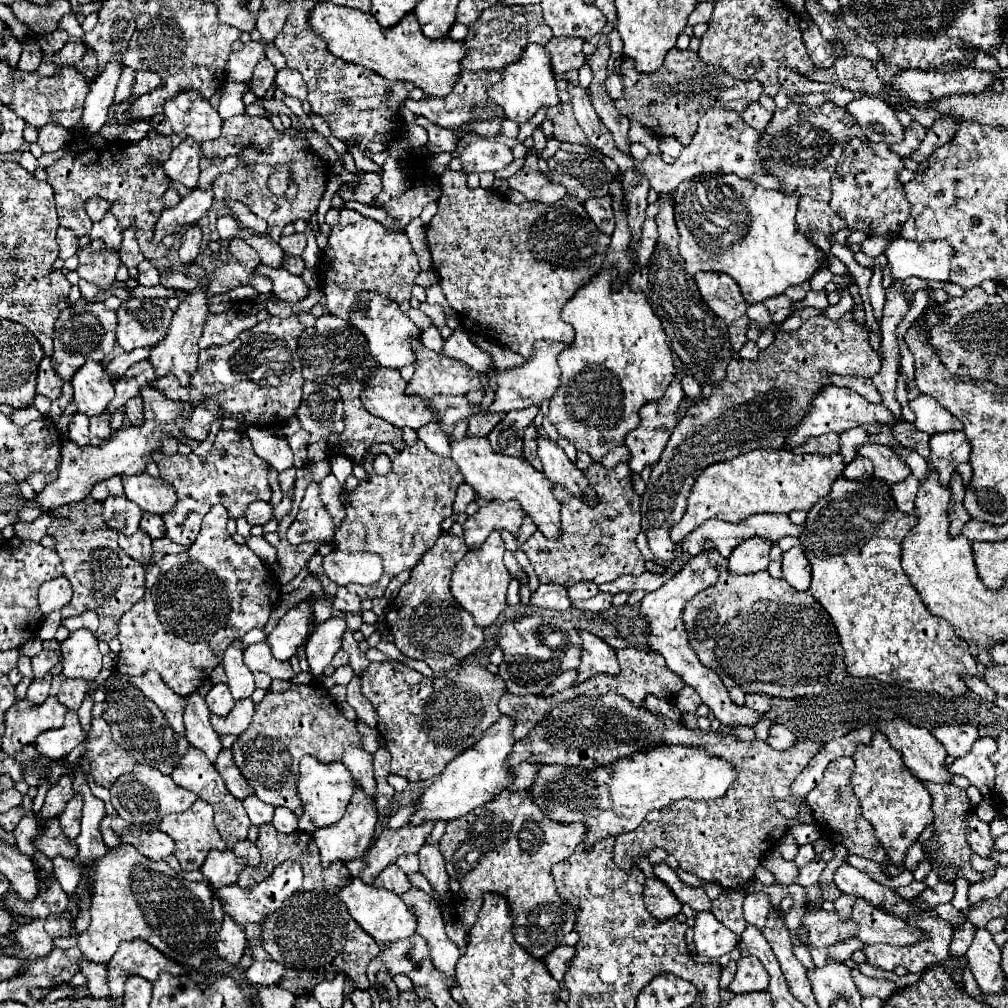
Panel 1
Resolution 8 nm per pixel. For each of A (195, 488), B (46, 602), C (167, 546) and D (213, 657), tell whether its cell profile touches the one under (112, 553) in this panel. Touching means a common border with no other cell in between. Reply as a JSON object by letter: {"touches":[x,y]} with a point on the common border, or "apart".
{"A":"apart","B":{"touches":[71,590]},"C":"apart","D":{"touches":[134,604]}}

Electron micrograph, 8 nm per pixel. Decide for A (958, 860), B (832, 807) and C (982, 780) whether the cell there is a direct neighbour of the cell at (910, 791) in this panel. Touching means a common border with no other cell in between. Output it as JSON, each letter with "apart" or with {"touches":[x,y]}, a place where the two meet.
{"A":{"touches":[931,801]},"B":{"touches":[864,815]},"C":"apart"}

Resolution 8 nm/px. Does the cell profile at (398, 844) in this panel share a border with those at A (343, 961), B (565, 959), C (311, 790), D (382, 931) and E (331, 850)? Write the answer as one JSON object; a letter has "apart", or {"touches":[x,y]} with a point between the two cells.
{"A":{"touches":[347,869]},"B":"apart","C":"apart","D":{"touches":[362,880]},"E":{"touches":[361,855]}}

